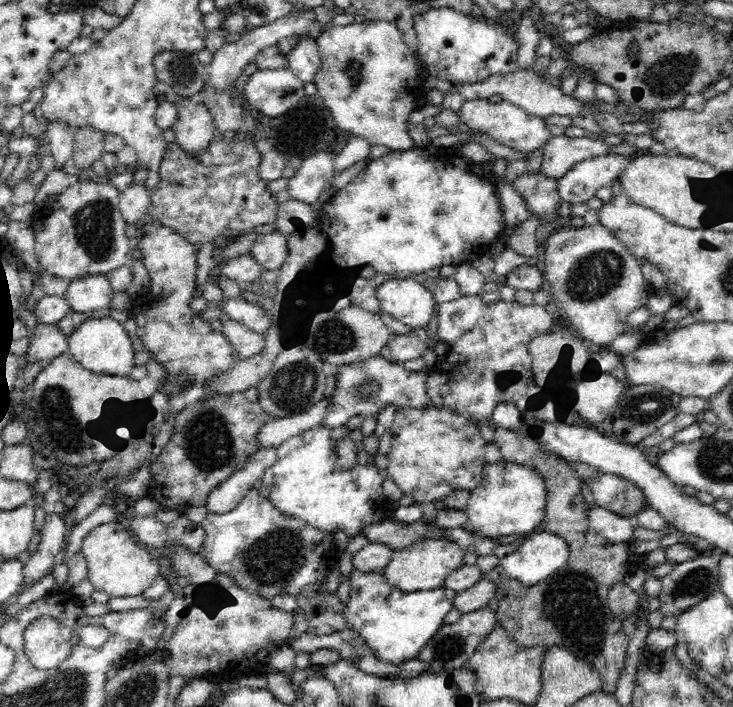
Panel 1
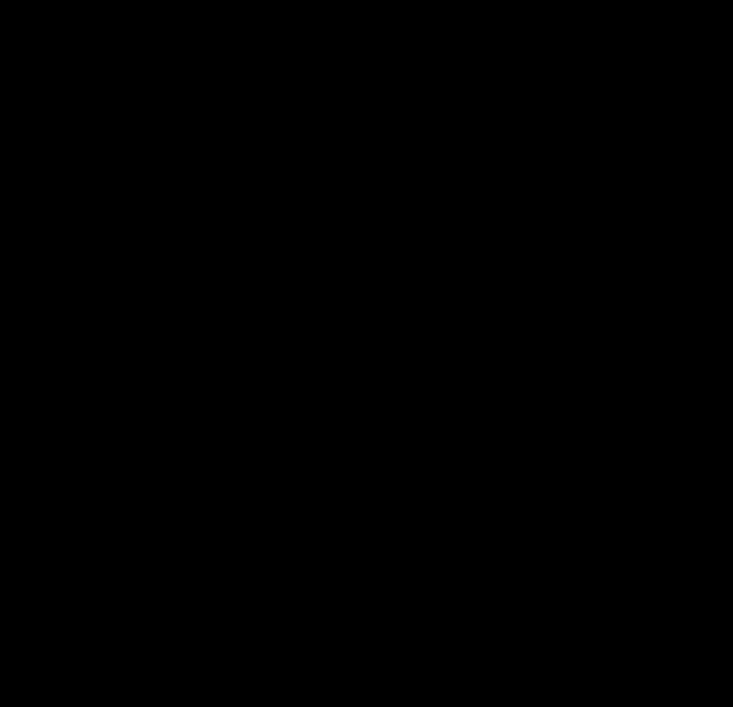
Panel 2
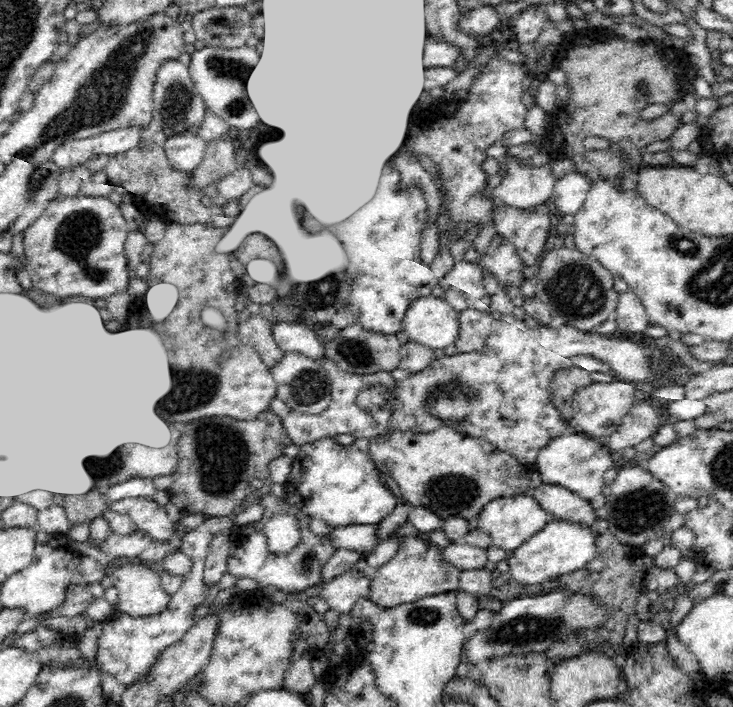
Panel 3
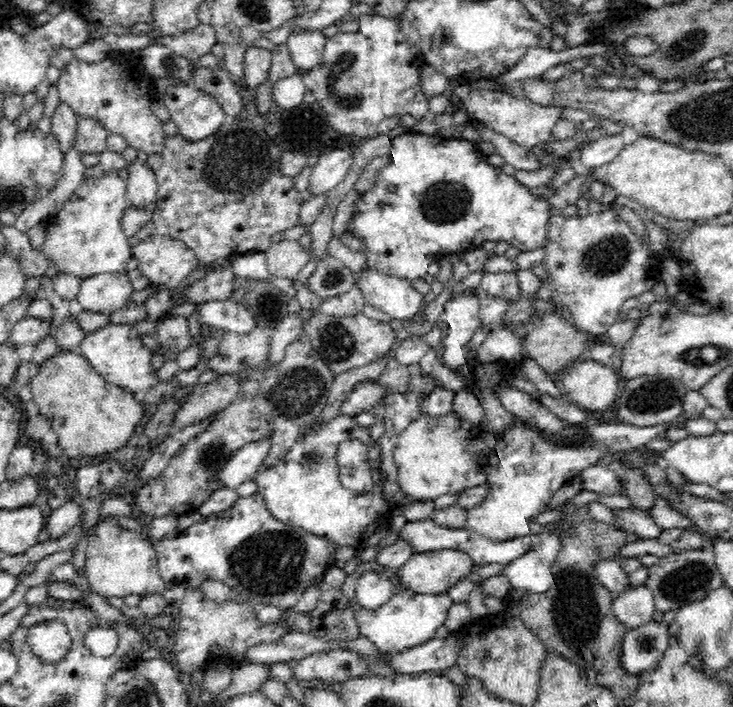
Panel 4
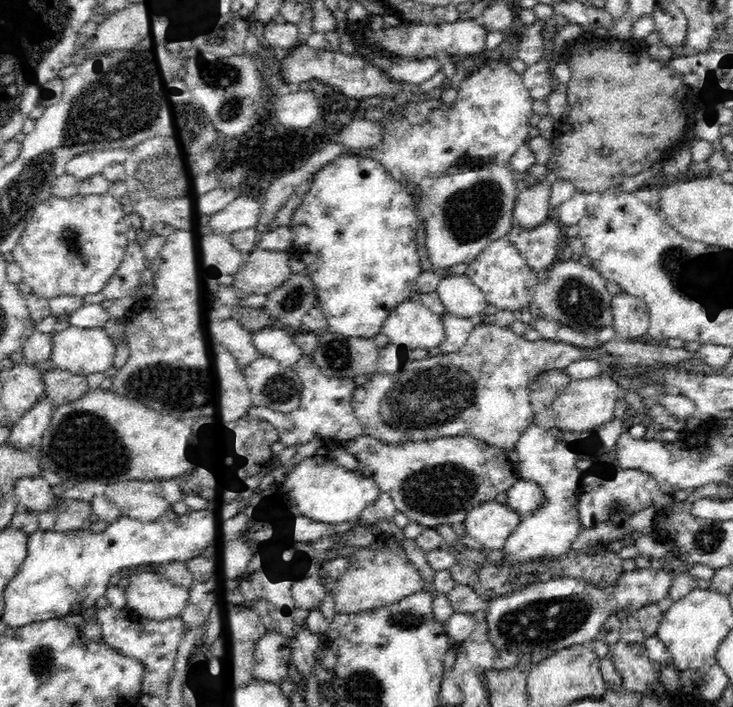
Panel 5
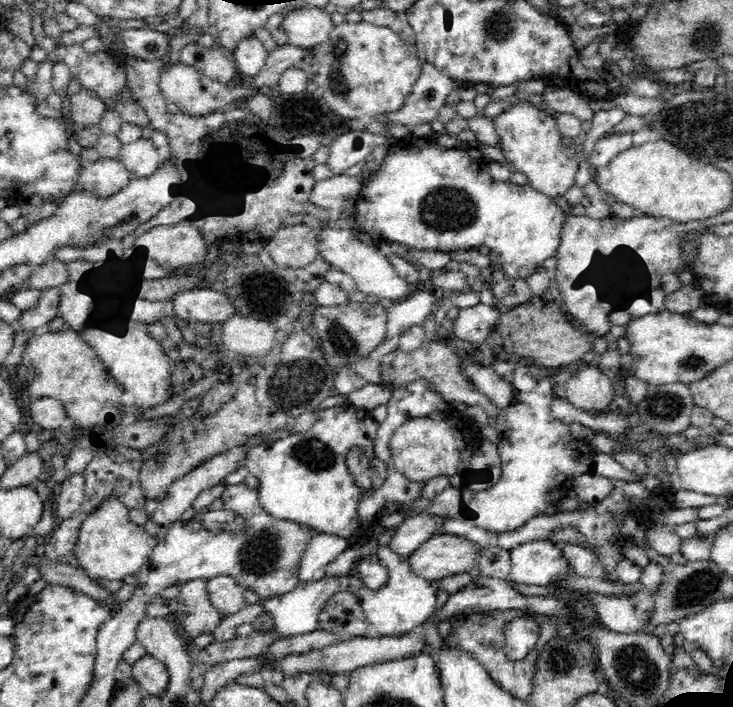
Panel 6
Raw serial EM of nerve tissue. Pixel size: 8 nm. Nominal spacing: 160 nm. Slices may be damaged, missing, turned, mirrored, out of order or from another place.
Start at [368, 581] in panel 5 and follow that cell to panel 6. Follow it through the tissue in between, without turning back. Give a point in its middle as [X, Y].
[443, 556]

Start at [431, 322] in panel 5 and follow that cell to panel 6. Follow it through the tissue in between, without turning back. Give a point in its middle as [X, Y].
[372, 272]

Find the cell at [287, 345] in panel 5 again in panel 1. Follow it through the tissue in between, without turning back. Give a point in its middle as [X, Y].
[239, 310]

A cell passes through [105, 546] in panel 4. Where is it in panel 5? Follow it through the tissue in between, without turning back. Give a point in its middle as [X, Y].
[151, 595]

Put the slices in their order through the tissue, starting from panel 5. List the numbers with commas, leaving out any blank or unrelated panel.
5, 3, 1, 4, 6

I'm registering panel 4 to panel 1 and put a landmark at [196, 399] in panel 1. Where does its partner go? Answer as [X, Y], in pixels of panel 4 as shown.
[198, 407]

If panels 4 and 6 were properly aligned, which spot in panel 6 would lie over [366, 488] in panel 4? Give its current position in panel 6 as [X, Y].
[364, 480]

